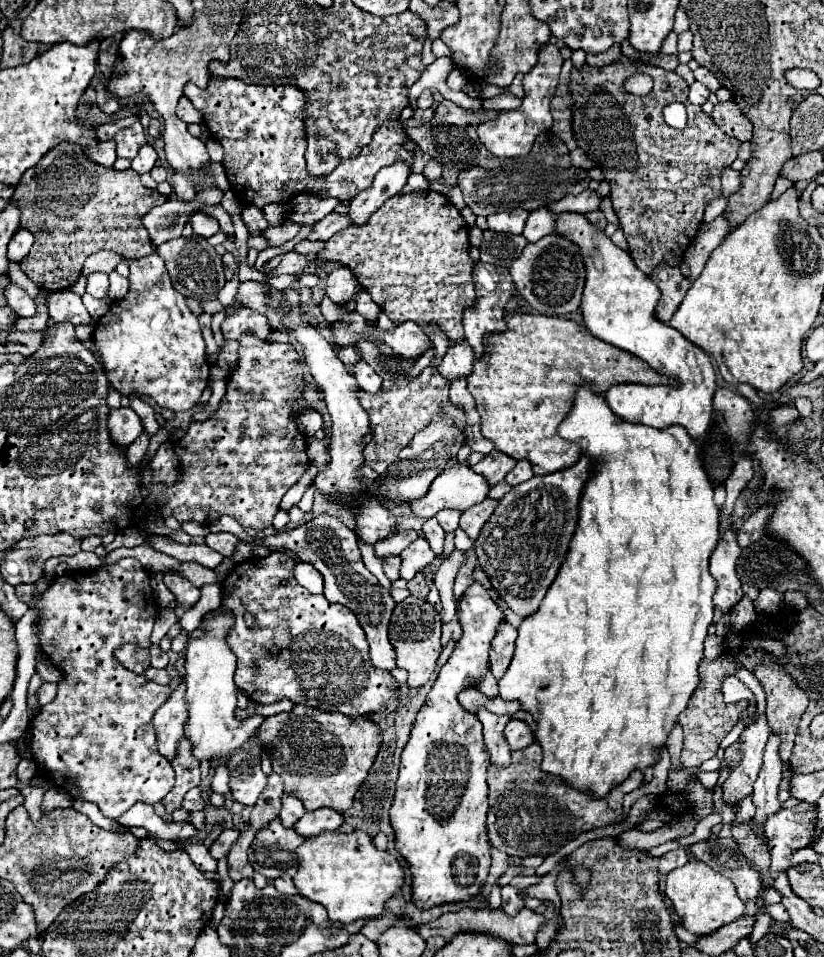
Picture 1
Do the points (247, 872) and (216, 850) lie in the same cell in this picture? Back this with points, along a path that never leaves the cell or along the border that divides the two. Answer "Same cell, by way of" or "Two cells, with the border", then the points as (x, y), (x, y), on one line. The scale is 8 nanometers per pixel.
Two cells, with the border (227, 856), (229, 854), (230, 848), (232, 847), (232, 844), (235, 842), (235, 839), (238, 839), (239, 832)

